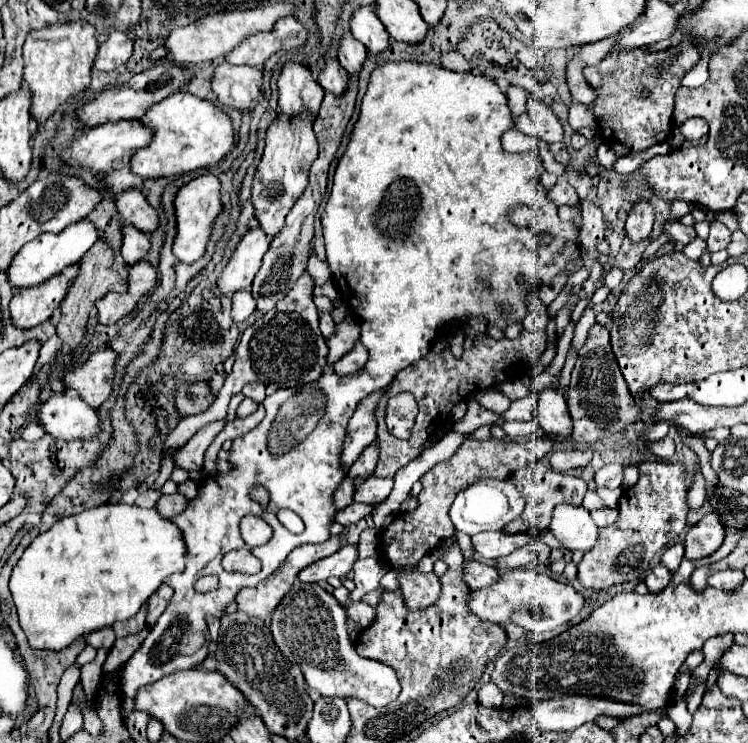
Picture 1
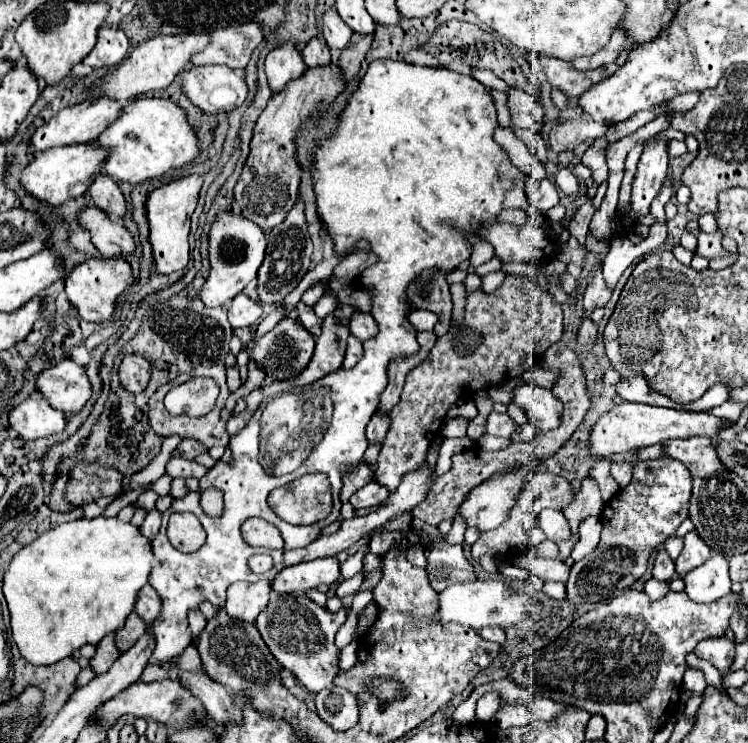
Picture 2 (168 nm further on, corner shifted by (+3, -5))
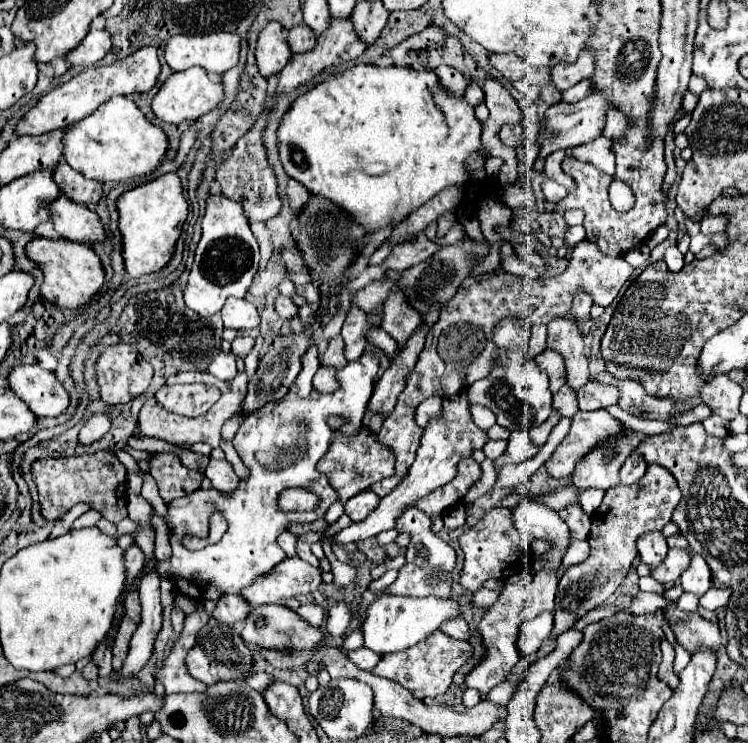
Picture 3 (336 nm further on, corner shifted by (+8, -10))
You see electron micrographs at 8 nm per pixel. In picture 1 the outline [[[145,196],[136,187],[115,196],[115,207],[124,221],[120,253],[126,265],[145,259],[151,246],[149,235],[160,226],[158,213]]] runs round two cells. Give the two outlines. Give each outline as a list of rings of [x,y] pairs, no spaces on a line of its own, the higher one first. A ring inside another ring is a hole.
[[[136,187],[123,190],[115,196],[115,207],[124,222],[131,223],[137,230],[149,236],[160,226],[160,222],[158,213],[148,204],[145,196]]]
[[[124,222],[121,234],[123,243],[120,253],[126,265],[135,264],[139,260],[145,259],[151,246],[149,236],[137,230],[129,222]]]

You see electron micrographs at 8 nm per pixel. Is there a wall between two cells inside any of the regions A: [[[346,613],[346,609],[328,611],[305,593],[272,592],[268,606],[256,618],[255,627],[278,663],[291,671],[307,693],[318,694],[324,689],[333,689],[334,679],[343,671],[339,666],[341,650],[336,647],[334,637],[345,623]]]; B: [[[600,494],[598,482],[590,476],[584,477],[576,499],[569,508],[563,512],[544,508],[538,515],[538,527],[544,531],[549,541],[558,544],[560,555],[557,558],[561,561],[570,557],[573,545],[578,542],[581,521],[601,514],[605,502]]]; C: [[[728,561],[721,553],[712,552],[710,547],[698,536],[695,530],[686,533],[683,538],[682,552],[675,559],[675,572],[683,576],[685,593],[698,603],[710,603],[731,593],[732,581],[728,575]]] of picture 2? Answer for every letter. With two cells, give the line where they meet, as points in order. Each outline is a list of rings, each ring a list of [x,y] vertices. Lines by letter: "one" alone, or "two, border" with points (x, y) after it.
A: one
B: two, border (563, 512), (572, 531), (572, 537), (558, 544)
C: two, border (713, 552), (703, 562), (691, 568), (683, 576)

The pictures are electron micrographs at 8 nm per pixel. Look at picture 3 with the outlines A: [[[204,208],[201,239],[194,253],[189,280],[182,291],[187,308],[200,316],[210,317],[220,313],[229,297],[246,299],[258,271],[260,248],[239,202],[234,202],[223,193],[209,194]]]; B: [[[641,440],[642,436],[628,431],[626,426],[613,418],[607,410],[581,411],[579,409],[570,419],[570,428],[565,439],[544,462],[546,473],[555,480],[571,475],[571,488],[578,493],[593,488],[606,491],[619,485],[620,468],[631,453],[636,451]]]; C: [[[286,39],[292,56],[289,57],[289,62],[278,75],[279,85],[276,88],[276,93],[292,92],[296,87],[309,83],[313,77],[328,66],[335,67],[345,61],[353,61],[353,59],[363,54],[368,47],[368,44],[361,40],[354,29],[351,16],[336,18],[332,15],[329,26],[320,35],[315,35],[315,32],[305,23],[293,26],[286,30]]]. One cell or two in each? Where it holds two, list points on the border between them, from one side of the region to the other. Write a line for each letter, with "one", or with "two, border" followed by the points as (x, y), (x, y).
A: one
B: two, border (626, 429), (618, 434), (611, 434), (606, 438), (602, 438), (576, 462), (570, 474)
C: two, border (318, 35), (311, 49), (292, 53)

